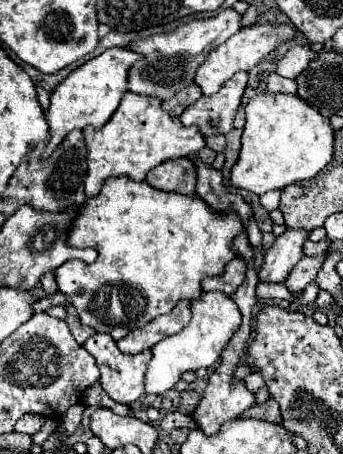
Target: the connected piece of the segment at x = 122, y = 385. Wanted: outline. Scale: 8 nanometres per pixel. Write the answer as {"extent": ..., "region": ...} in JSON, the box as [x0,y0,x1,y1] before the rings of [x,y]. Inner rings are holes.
{"extent":[85,334,151,404],"region":[[[93,334],[85,344],[87,352],[97,360],[97,366],[101,370],[101,386],[103,390],[117,402],[121,404],[133,404],[137,402],[145,392],[143,392],[143,376],[145,376],[145,368],[147,368],[147,362],[151,358],[151,350],[145,350],[141,354],[135,354],[135,356],[127,356],[123,354],[115,340],[109,338],[109,334]]]}

